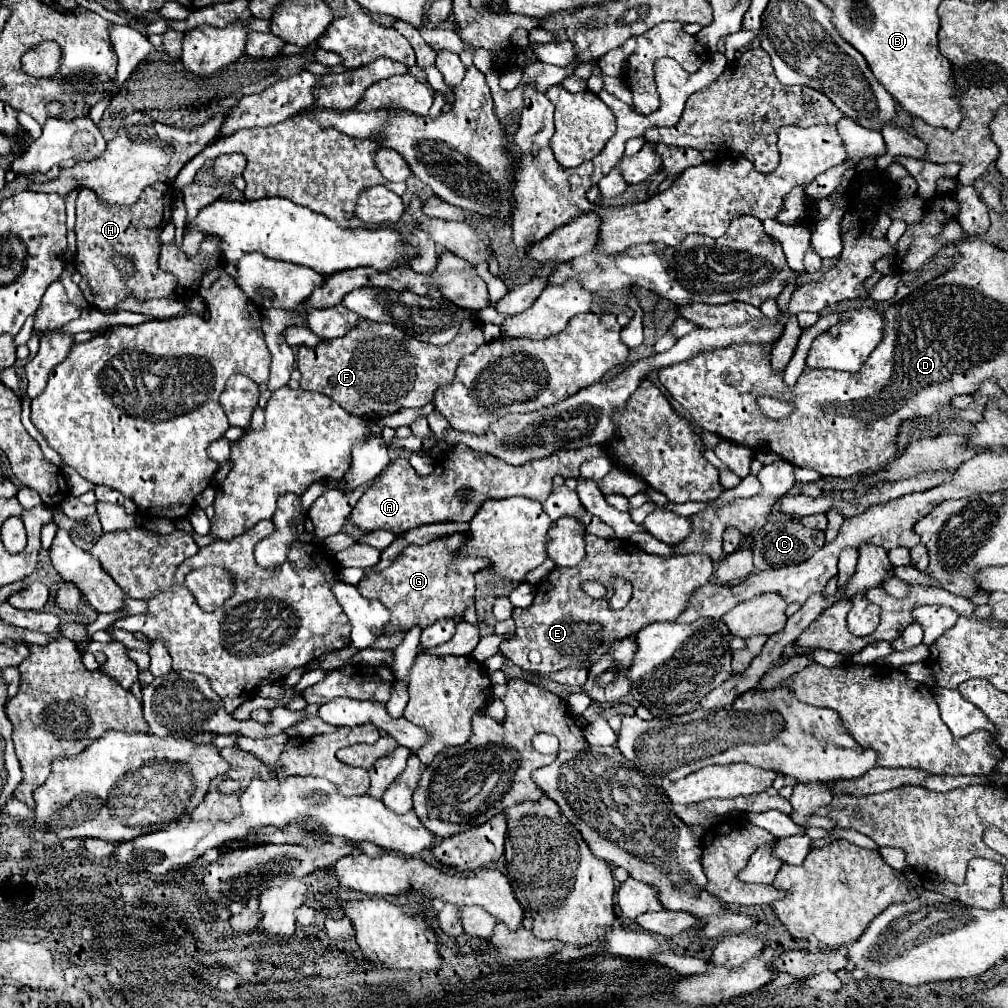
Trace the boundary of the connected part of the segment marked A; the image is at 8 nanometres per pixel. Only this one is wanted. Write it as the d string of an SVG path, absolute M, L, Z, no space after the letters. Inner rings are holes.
M456 445L450 453L450 457L442 457L436 461L432 475L418 477L414 469L408 465L406 459L398 459L390 463L374 487L370 487L356 507L350 513L350 519L358 523L358 527L366 531L386 529L396 535L406 533L408 529L426 525L426 523L444 523L444 521L470 521L476 511L482 507L486 499L508 499L508 497L530 497L540 503L546 501L546 497L552 491L552 479L554 475L572 477L576 475L580 479L578 467L596 455L606 455L604 447L582 447L574 451L558 451L550 457L530 461L526 465L514 467L506 463L498 463L486 455L474 453L472 449L466 449L464 445Z

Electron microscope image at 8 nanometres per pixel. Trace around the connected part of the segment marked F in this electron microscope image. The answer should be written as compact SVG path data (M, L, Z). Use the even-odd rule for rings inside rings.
M362 319L346 337L324 341L324 345L314 349L300 347L300 387L328 395L358 417L384 417L404 407L420 409L432 401L440 385L454 379L454 369L462 355L472 353L482 343L484 331L474 319L464 319L456 339L442 347L404 337L404 331L394 325Z

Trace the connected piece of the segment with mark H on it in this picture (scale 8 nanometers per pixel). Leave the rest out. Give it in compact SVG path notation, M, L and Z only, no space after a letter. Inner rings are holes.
M166 183L150 185L142 191L142 197L130 205L110 205L94 197L92 191L84 189L76 199L76 241L78 251L74 257L74 267L82 275L80 289L88 305L100 313L114 313L126 297L138 301L172 297L176 293L176 277L172 273L162 273L158 265L160 253L160 233L172 217L174 189ZM110 255L128 255L134 261L136 275L122 277L112 265Z

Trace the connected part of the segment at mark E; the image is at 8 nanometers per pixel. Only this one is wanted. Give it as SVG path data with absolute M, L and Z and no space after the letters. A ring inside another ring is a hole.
M586 533L584 539L584 561L570 569L556 567L546 581L536 585L534 603L526 609L514 609L512 613L516 637L502 643L500 653L524 671L548 675L564 667L590 667L606 653L610 641L630 637L654 621L678 619L686 611L692 593L714 579L714 565L708 555L662 557L650 555L622 539L600 539L590 533ZM612 575L626 577L634 587L630 603L620 611L612 611L606 607L606 601L592 599L580 591L580 585L586 581L610 585L608 577Z

